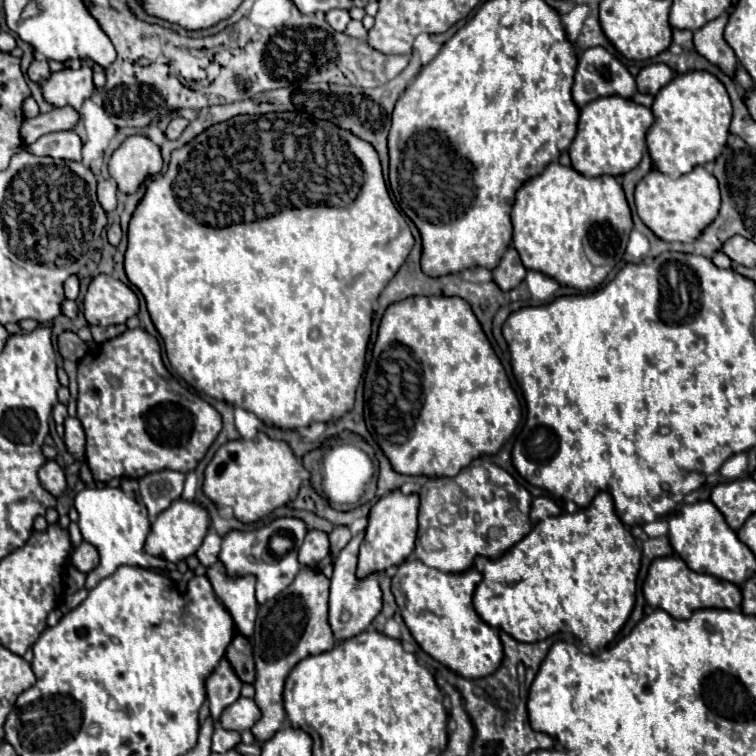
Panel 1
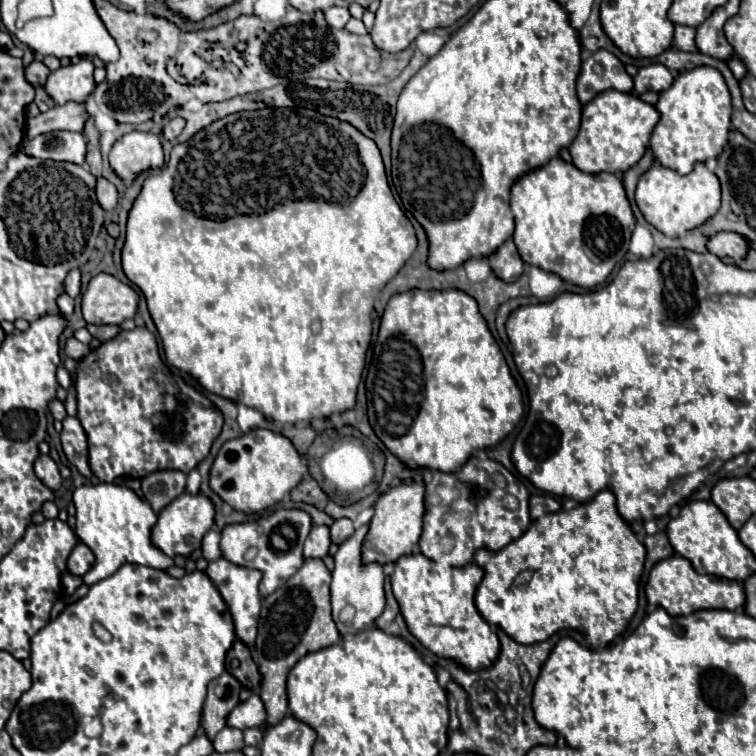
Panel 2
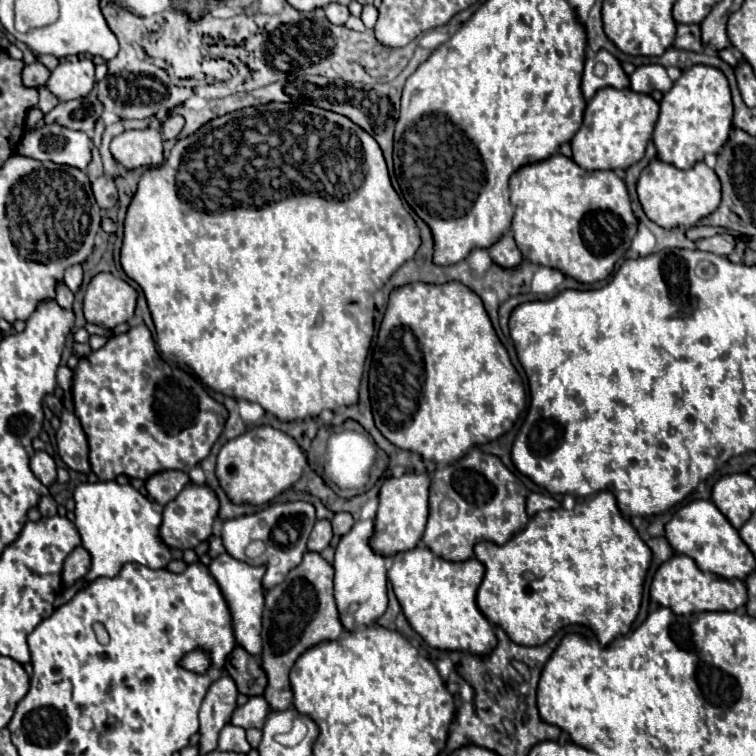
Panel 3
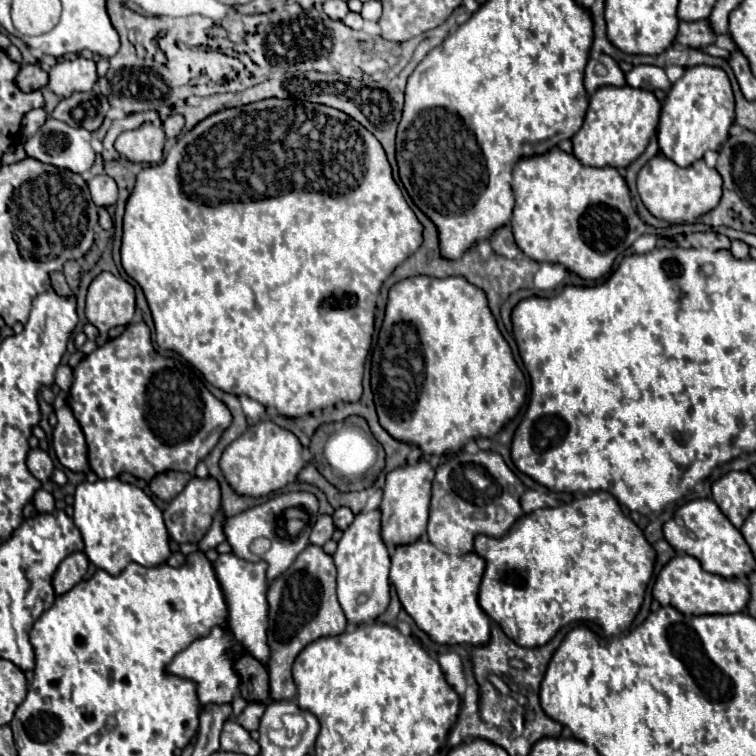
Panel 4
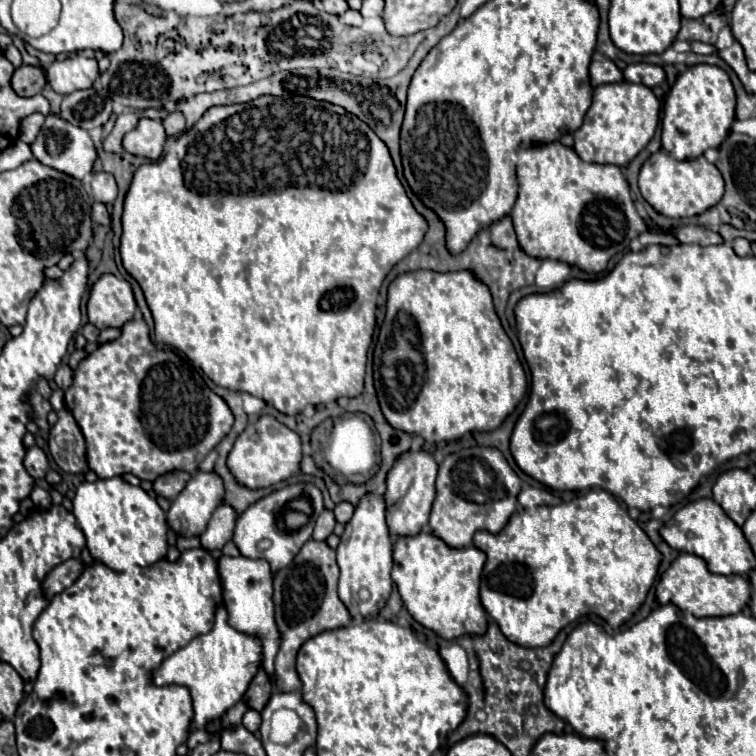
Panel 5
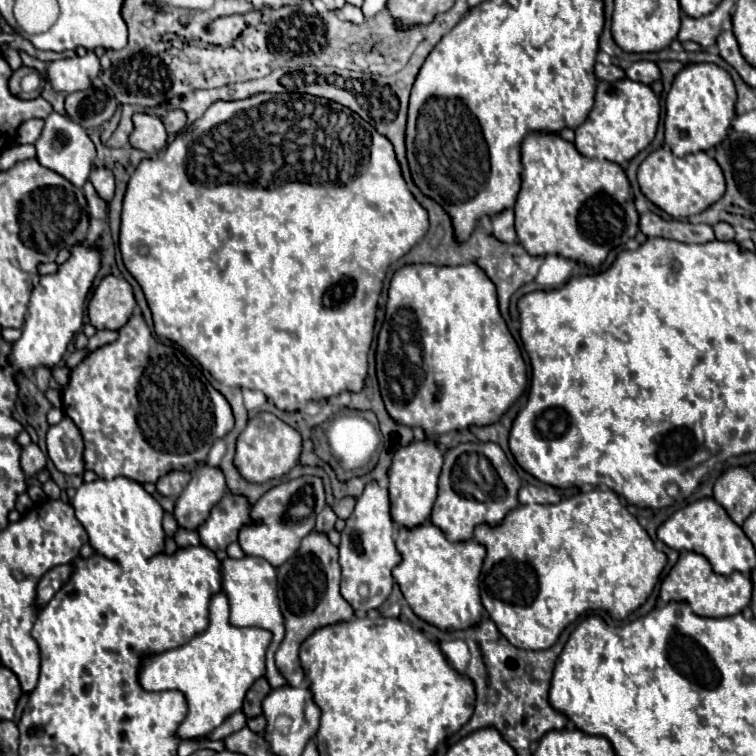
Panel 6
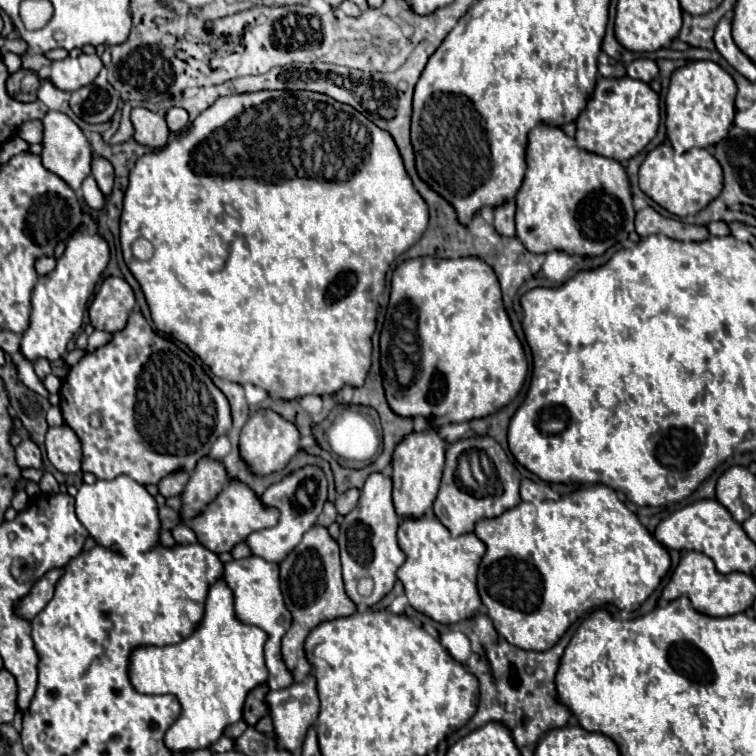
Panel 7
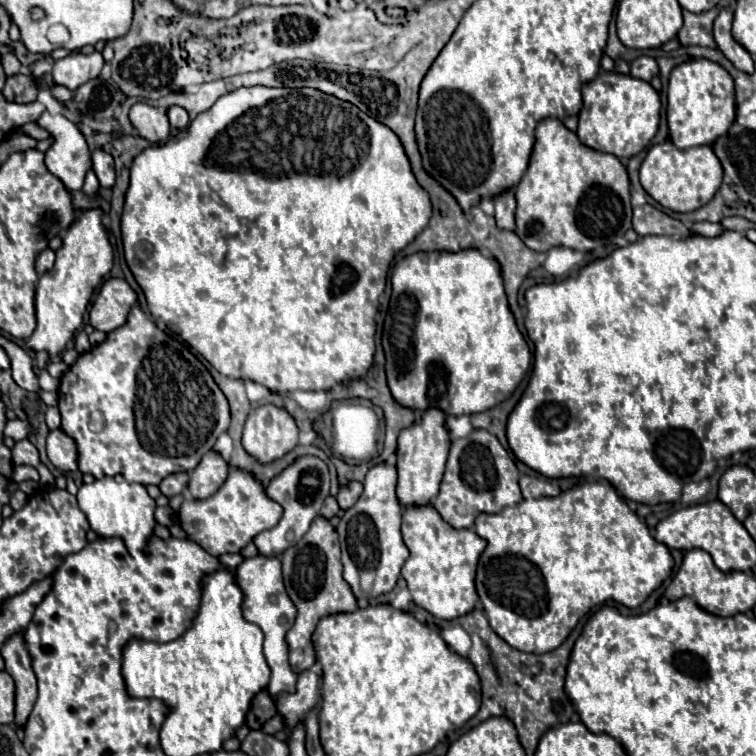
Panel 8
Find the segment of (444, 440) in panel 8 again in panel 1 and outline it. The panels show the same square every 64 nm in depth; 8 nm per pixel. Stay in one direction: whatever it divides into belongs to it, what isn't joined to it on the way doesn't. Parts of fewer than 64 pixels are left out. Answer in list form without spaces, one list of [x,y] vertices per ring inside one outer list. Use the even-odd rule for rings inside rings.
[[[394,490],[382,496],[370,510],[366,538],[360,544],[360,560],[358,560],[358,576],[368,576],[370,572],[384,572],[390,566],[398,566],[406,558],[412,556],[418,532],[418,494],[402,494]]]

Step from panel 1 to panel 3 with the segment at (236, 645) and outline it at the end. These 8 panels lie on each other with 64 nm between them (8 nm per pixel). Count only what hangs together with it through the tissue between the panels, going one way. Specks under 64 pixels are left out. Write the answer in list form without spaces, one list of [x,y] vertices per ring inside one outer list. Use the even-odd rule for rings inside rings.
[[[236,646],[232,650],[232,656],[228,656],[228,676],[234,678],[238,692],[246,696],[264,696],[268,678],[262,666],[248,654],[244,648]]]

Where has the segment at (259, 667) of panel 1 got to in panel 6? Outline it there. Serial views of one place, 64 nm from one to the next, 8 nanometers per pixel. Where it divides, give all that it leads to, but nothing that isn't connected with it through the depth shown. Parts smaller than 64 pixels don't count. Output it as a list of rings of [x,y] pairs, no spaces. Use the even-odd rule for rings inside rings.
[[[312,530],[292,556],[292,560],[284,562],[278,568],[278,596],[280,608],[284,614],[286,636],[276,652],[276,666],[284,674],[290,686],[302,686],[306,672],[298,660],[300,644],[318,628],[352,620],[352,606],[340,596],[340,564],[338,564],[338,548],[324,536],[324,532]]]

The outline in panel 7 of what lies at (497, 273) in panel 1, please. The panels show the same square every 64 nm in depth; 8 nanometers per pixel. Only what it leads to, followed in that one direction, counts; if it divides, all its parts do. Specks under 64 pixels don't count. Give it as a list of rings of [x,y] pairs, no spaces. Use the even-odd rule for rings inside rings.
[[[508,200],[500,206],[496,206],[494,210],[494,228],[498,234],[504,236],[514,236],[514,212],[516,212],[516,204],[514,200]]]

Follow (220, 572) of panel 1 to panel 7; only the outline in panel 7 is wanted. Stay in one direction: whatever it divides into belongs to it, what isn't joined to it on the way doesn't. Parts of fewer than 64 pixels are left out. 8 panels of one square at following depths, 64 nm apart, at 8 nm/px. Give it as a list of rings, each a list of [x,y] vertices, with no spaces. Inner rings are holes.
[[[250,556],[244,560],[234,560],[224,564],[224,580],[234,590],[234,608],[236,616],[244,624],[254,624],[262,628],[268,634],[268,640],[264,644],[264,656],[268,666],[268,688],[280,690],[294,684],[292,674],[288,672],[282,652],[280,652],[280,640],[292,626],[292,614],[288,608],[284,608],[284,596],[280,592],[280,568],[276,562],[268,562],[260,556]]]

